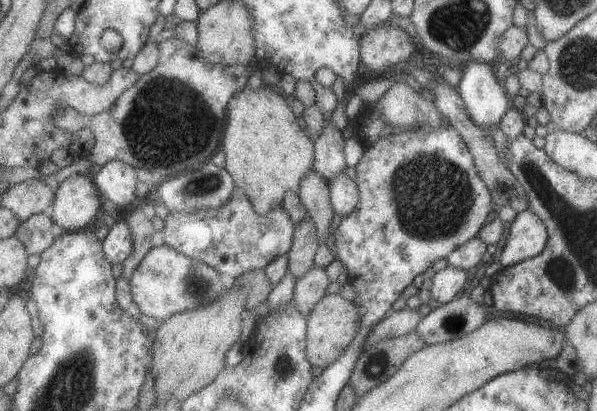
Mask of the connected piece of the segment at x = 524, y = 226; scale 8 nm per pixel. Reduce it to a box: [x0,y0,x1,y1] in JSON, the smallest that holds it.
[499,209,548,268]

